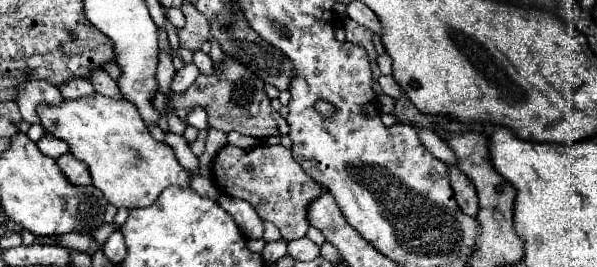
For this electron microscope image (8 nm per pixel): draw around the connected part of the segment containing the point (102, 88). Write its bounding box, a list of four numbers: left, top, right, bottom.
[91,71,123,99]

